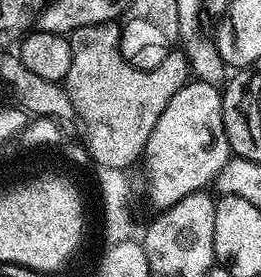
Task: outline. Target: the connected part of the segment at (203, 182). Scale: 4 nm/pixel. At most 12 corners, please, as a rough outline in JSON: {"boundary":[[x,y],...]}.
{"boundary":[[193,79],[142,157],[156,210],[207,189],[230,149],[217,85]]}

